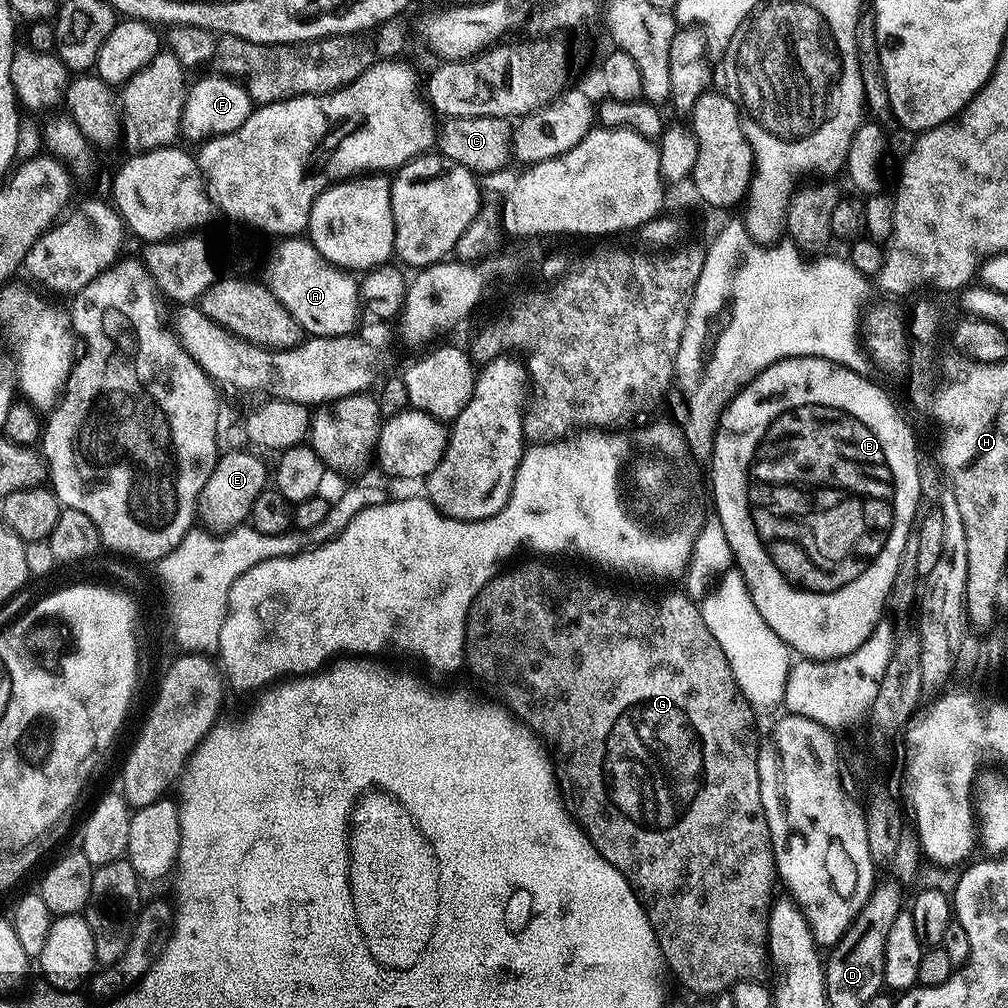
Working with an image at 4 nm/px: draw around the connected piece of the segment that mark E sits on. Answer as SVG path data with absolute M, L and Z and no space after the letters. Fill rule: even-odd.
M255 451L228 452L219 457L210 474L206 478L206 486L200 495L199 515L203 523L212 530L239 528L248 520L250 510L254 506L254 498L262 494L270 484L270 468L264 465L263 455Z

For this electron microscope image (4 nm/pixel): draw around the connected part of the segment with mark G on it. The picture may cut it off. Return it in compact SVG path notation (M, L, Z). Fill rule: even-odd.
M516 564L516 565L515 565L515 566L512 566L512 567L510 567L510 568L511 568L511 569L510 569L510 570L509 570L509 572L504 572L504 571L501 571L501 572L500 572L500 573L499 573L499 574L497 574L497 575L495 575L495 576L493 576L493 577L492 577L492 579L491 579L491 580L489 580L489 581L488 581L488 585L487 585L487 586L486 586L486 587L485 587L485 588L483 588L483 589L482 589L482 591L480 591L480 592L479 592L479 594L477 594L477 595L476 595L476 597L475 597L475 598L474 598L474 602L473 602L473 603L472 603L472 605L471 605L471 606L470 606L470 610L469 610L469 611L468 611L468 621L467 621L467 622L466 622L466 638L465 638L465 639L464 639L464 654L465 654L465 657L466 657L466 664L467 664L467 667L468 667L468 668L469 668L469 669L470 669L470 668L471 668L471 667L472 667L472 672L473 672L473 674L474 674L474 675L476 675L476 676L477 676L477 678L478 678L478 679L480 679L480 680L481 680L481 682L482 682L482 683L484 683L484 684L489 684L489 686L490 686L490 687L492 687L492 688L493 688L493 690L494 690L494 691L496 691L496 692L497 692L497 694L498 694L498 695L500 695L500 696L501 696L501 698L502 698L502 699L504 699L504 700L501 700L501 701L502 701L502 704L503 704L503 707L505 707L505 708L507 708L507 709L508 709L508 711L509 711L509 712L511 712L511 713L512 713L512 715L513 715L513 716L515 716L515 717L516 717L516 719L517 719L517 720L519 720L519 721L521 721L521 722L525 722L525 723L526 723L526 724L527 724L527 725L528 725L528 727L529 727L529 728L531 728L531 729L532 729L532 731L533 731L533 732L535 732L535 733L536 733L536 735L537 735L537 737L539 737L539 739L540 739L540 740L541 740L541 741L543 741L543 743L544 743L544 744L545 744L545 745L546 745L546 748L547 748L547 751L548 751L548 752L549 752L549 753L550 753L550 759L551 759L551 761L552 761L552 763L553 763L553 765L554 765L554 771L555 771L555 773L556 773L556 782L557 782L557 785L558 785L558 787L559 787L559 789L560 789L560 795L561 795L561 797L562 797L562 799L563 799L563 801L564 801L564 803L565 803L565 805L568 805L568 806L573 806L573 805L572 805L572 804L574 804L574 805L576 805L576 806L579 806L579 808L578 808L578 810L577 810L577 809L575 809L575 812L574 812L574 819L575 819L575 821L576 821L576 823L577 823L577 824L579 824L579 825L580 825L580 827L581 827L581 828L583 828L583 829L584 829L584 832L585 832L585 834L586 834L586 835L588 835L588 840L589 840L589 841L590 841L590 842L591 842L591 843L592 843L592 845L594 845L594 846L595 846L595 848L596 848L596 849L597 849L597 850L598 850L598 851L600 851L600 853L601 853L601 854L602 854L602 858L606 858L606 862L610 862L610 866L614 866L614 867L615 867L615 868L616 868L616 869L618 869L618 871L619 871L619 872L620 872L620 873L622 873L622 875L623 875L623 876L624 876L624 877L626 877L626 878L627 878L627 879L628 879L628 882L629 882L629 884L631 884L631 885L632 885L632 887L633 887L633 889L634 889L634 891L635 891L635 893L636 893L636 895L637 895L637 896L639 896L639 898L640 898L640 902L641 902L641 904L643 904L643 905L644 905L644 910L645 910L645 912L647 912L647 914L648 914L648 921L649 921L649 922L650 922L650 926L651 926L651 927L652 927L652 929L653 929L653 930L654 930L654 934L655 934L655 935L656 935L656 942L657 942L657 944L659 944L659 945L660 945L660 954L661 954L661 957L662 957L662 960L663 960L663 963L664 963L664 964L665 964L665 965L666 965L666 964L667 964L667 963L668 963L668 964L669 964L669 966L670 966L670 967L672 967L672 972L673 972L673 974L674 974L674 975L676 975L676 976L677 976L677 978L678 978L678 979L680 979L680 980L681 980L681 982L682 982L682 983L684 983L684 984L685 984L685 986L686 986L686 987L688 987L688 988L689 988L689 990L690 990L690 991L692 991L692 992L697 992L697 994L698 994L698 995L700 995L700 996L709 996L709 998L715 998L715 997L717 997L717 996L719 996L719 995L721 995L721 994L724 994L724 993L727 993L727 992L728 992L728 991L729 991L729 990L730 990L730 989L732 989L732 988L733 988L733 986L735 986L735 985L736 985L736 984L737 984L737 983L738 983L738 982L742 982L742 981L743 981L743 980L755 980L755 979L757 979L757 977L759 977L759 976L760 976L760 975L761 975L761 974L760 974L760 973L759 973L759 972L760 972L760 971L762 971L762 970L763 970L763 968L764 968L764 971L765 971L765 968L766 968L766 965L767 965L767 964L768 964L768 963L769 963L769 958L768 958L768 912L769 912L769 910L770 910L770 909L772 909L772 902L773 902L773 899L774 899L774 893L772 893L772 887L774 887L774 886L775 886L775 884L778 884L778 873L777 873L777 870L776 870L776 855L775 855L775 854L774 854L774 853L772 853L772 835L771 835L771 834L770 834L770 830L769 830L769 829L768 829L768 819L767 819L767 818L766 818L766 814L765 814L765 813L764 813L764 807L763 807L763 806L762 806L762 790L761 790L761 789L760 789L760 779L759 779L759 778L758 778L758 762L757 762L757 761L756 761L756 757L757 757L757 755L758 755L758 739L757 739L757 740L756 740L756 716L758 716L758 712L757 712L757 709L755 709L755 708L753 708L753 707L752 707L752 704L751 704L751 703L750 703L750 702L749 702L749 701L748 701L748 700L747 700L747 698L745 698L745 697L744 697L744 696L743 696L743 694L742 694L742 693L740 693L740 689L739 689L739 688L737 688L737 687L736 687L736 679L735 679L735 678L734 678L734 674L733 674L733 673L732 673L732 671L731 671L731 670L730 670L730 662L726 662L726 654L722 654L722 646L718 646L718 642L717 642L717 641L716 641L716 639L715 639L715 638L714 638L714 634L710 634L710 626L706 626L706 622L705 622L705 621L704 621L704 619L703 619L703 618L702 618L702 614L701 614L701 613L700 613L700 606L699 606L699 603L697 603L697 601L695 601L695 600L692 600L692 599L691 599L691 598L690 598L690 597L689 597L689 596L687 596L687 597L686 597L686 599L685 599L685 600L680 600L680 595L679 595L679 596L673 596L673 595L672 595L672 600L662 600L662 599L661 599L661 598L659 598L659 596L658 596L658 595L657 595L657 596L656 596L656 598L657 598L657 599L658 599L658 601L659 601L659 602L660 602L660 604L651 604L651 603L650 603L650 604L640 604L640 600L620 600L620 596L608 596L608 592L596 592L596 588L592 588L592 584L580 584L580 580L560 580L560 576L552 576L552 572L548 572L548 568L522 568L522 567L521 567L521 566L520 566L520 565L519 565L519 564ZM512 676L520 676L520 680L516 680L516 684L512 684Z

